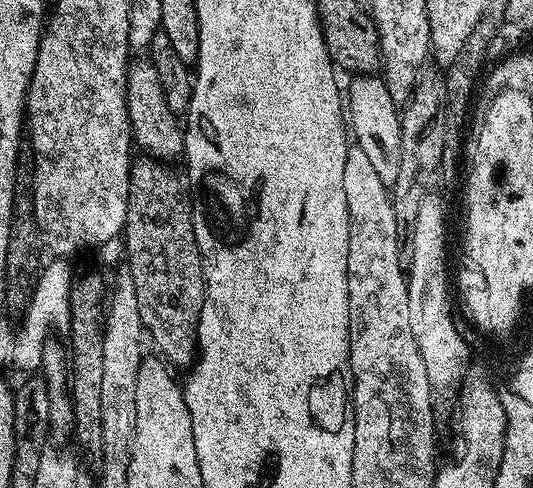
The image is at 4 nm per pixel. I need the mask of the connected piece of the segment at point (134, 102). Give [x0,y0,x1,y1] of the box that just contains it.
[126,58,183,162]

